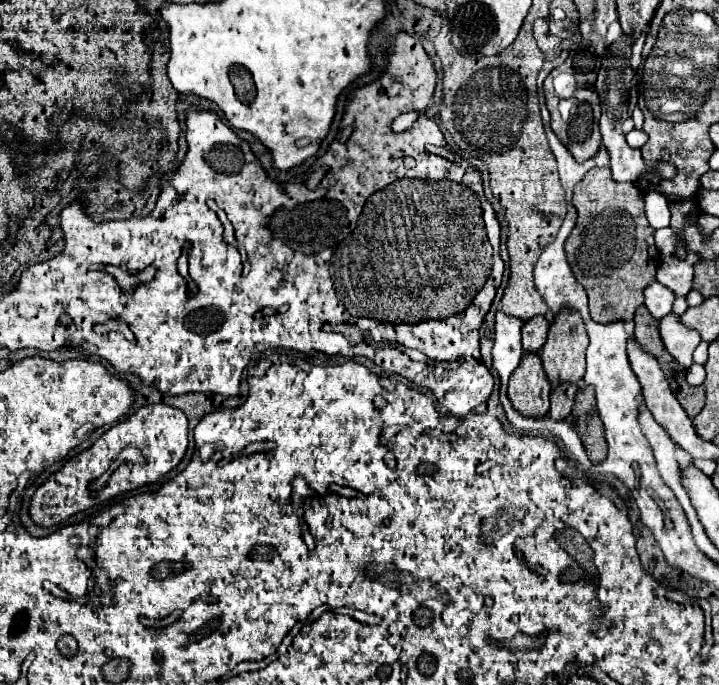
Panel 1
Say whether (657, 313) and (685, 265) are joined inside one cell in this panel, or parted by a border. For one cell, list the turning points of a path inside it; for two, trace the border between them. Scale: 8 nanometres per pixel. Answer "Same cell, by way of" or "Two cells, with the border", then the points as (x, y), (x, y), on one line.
Two cells, with the border (657, 280), (660, 283), (662, 283), (662, 285), (669, 287), (677, 295), (677, 301), (674, 303), (671, 312)

